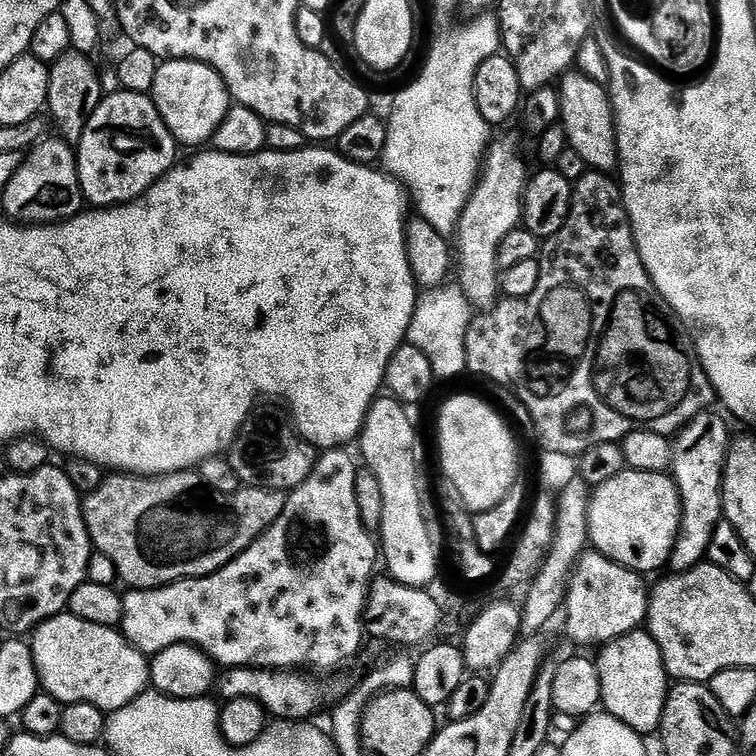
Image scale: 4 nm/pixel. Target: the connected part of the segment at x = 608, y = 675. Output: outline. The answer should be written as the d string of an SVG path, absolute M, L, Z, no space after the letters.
M637 630L614 638L610 643L603 645L599 652L600 656L595 657L595 662L600 685L602 686L600 702L603 711L607 715L618 718L623 724L633 728L635 732L641 734L655 733L662 722L662 714L664 713L670 687L670 677L664 665L662 654L658 650L658 642L654 642L654 638L646 630Z

